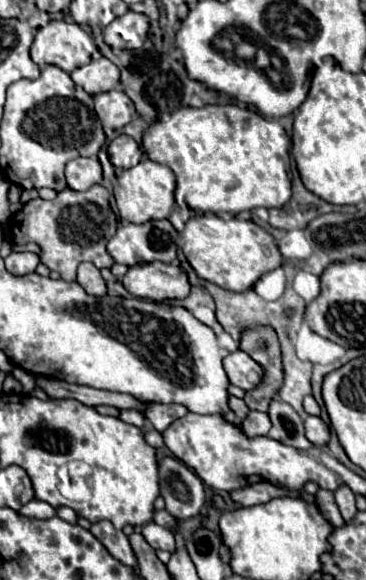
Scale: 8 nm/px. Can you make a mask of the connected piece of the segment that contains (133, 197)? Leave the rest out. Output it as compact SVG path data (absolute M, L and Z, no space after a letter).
M143 151L139 163L131 169L123 169L118 175L119 186L113 190L119 216L131 223L147 223L147 221L159 221L167 219L173 213L175 207L175 175L169 167L151 161Z

